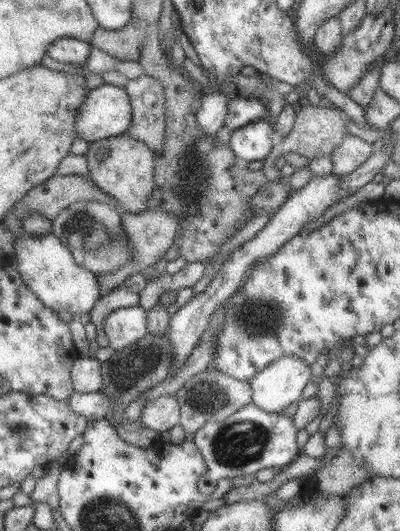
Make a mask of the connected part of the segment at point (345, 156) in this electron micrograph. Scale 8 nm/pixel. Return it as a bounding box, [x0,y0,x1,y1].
[331,133,376,175]

